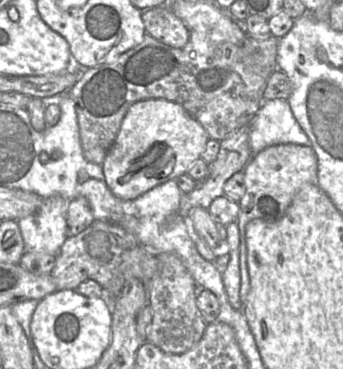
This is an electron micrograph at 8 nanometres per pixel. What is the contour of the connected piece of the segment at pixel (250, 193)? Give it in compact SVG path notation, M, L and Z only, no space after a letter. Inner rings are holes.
M278 144L269 146L256 155L244 168L245 194L239 201L238 215L239 267L240 267L240 301L244 305L250 290L250 277L247 267L246 225L252 219L261 219L268 223L276 223L285 215L295 194L305 183L316 183L318 160L311 146L298 144Z

